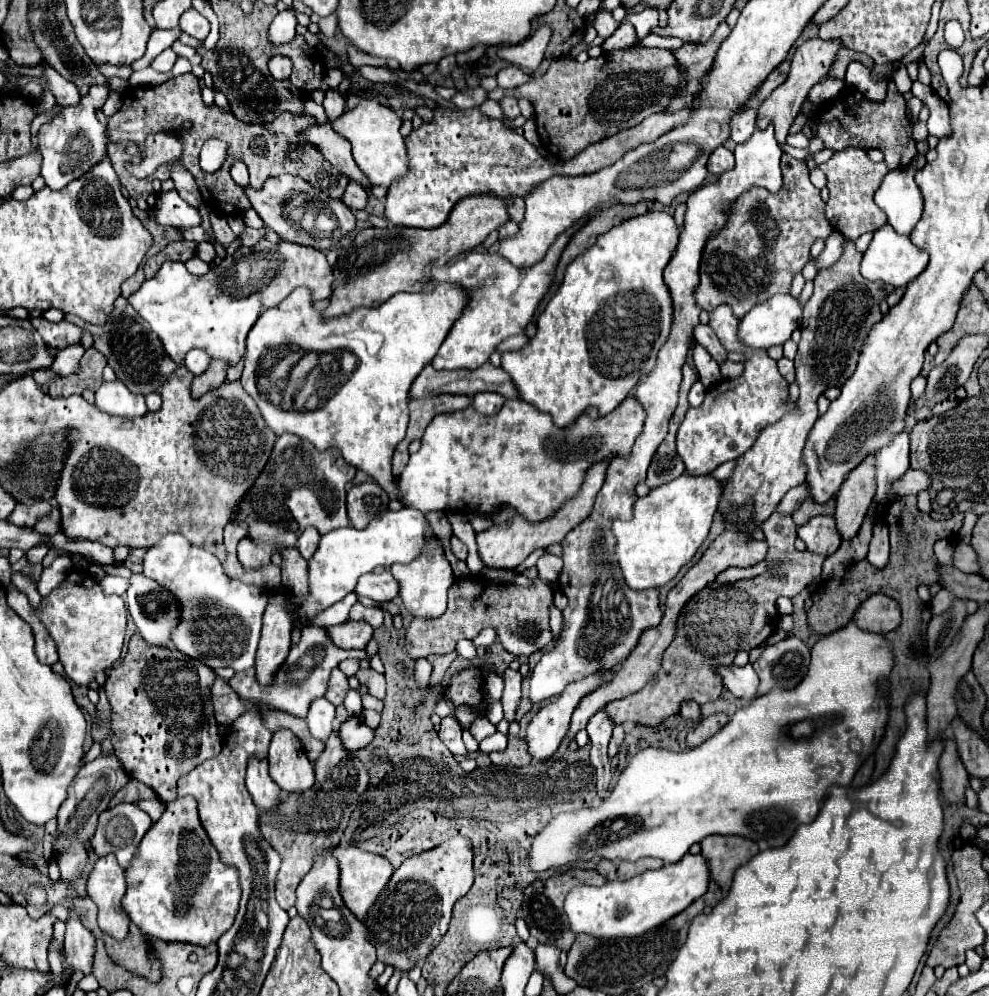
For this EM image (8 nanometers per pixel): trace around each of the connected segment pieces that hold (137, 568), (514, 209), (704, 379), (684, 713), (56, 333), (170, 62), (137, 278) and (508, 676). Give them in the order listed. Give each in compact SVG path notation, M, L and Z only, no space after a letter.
M129 549L129 557L123 561L123 565L129 567L133 573L141 573L143 555L145 555L145 549Z
M515 197L509 201L509 207L507 207L507 213L509 213L509 219L519 223L523 219L523 211L525 211L525 201L523 197Z
M695 345L695 349L693 349L693 361L695 361L695 367L699 371L699 381L707 389L711 389L711 387L715 387L715 385L719 385L723 381L723 377L719 373L717 361L709 355L709 351L705 347Z
M693 701L683 703L683 705L681 705L681 717L683 717L683 719L691 719L691 721L701 719L701 709L699 709L699 705L693 703Z
M39 317L39 319L29 319L33 323L33 327L39 331L39 335L43 337L45 345L51 349L65 349L73 343L81 341L81 333L83 329L69 323L69 321L61 321L61 323L49 323L47 319Z
M169 47L169 49L165 49L161 55L155 57L155 61L151 62L150 67L157 69L157 71L171 71L171 67L175 65L175 61L177 61L177 55L175 55L175 51Z
M139 267L137 271L135 271L135 275L131 275L123 285L121 285L121 295L123 297L129 297L129 295L133 295L139 287L141 287L141 283L145 281L145 275L143 275L143 267Z
M507 669L503 675L504 689L501 697L501 704L504 711L504 718L507 721L515 721L515 713L521 701L521 675L519 671Z

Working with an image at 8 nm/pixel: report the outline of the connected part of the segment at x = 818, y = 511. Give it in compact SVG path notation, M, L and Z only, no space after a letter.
M807 499L795 513L793 513L793 521L795 525L805 525L811 517L815 515L825 515L825 513L833 513L835 511L835 499L831 499L829 503L825 505L819 505L819 503L813 503L813 499Z

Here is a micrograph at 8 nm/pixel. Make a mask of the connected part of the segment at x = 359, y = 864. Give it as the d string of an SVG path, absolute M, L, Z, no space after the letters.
M337 847L333 851L333 857L339 861L339 893L343 897L343 903L357 919L363 919L365 911L369 911L369 907L373 907L377 895L389 881L393 867L385 857L361 851L357 847Z

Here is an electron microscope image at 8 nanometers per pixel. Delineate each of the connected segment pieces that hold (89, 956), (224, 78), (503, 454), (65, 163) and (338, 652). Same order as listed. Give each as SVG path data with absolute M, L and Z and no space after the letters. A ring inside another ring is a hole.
M67 903L71 919L67 921L67 933L65 933L65 959L69 963L69 975L83 973L89 975L93 967L93 955L95 955L95 935L87 931L77 915L71 909L71 903Z
M215 1L211 3L213 11L219 17L219 41L215 51L207 51L205 47L199 47L203 61L201 67L205 71L211 71L215 79L215 89L221 91L233 109L233 115L245 123L269 123L277 119L281 113L289 111L291 115L305 115L303 101L305 93L293 89L289 81L277 81L271 77L267 69L267 61L273 55L281 55L281 51L309 51L309 45L301 35L295 35L289 41L289 47L285 45L273 45L267 37L269 23L279 13L275 5L265 5L263 1L257 1L251 15L243 15L239 5L231 1Z
M627 397L617 409L613 409L613 411L607 413L607 415L599 415L595 407L589 407L589 411L585 411L583 415L579 415L579 419L575 419L571 425L567 425L567 427L563 427L563 429L559 429L559 427L551 421L551 415L539 411L537 407L533 407L531 403L527 403L527 401L523 401L523 399L507 399L507 403L501 407L501 411L499 411L497 415L491 415L491 417L481 415L481 413L475 411L473 407L467 407L467 409L463 409L463 411L455 411L455 413L441 413L441 415L435 415L433 421L427 425L427 429L425 429L425 433L423 433L423 437L421 437L421 449L419 449L417 453L411 455L409 465L405 467L405 471L403 471L401 477L399 477L399 489L403 491L403 499L401 499L401 501L403 501L403 505L413 507L413 509L419 509L419 511L423 511L423 513L429 513L429 511L445 511L445 509L467 511L467 509L471 507L471 509L475 509L477 513L493 515L493 513L499 511L503 505L511 505L525 521L529 521L529 523L541 523L541 521L537 521L537 519L543 519L547 513L549 513L547 519L551 519L569 499L573 499L573 497L579 493L579 489L581 489L581 485L583 485L583 481L585 481L585 473L589 471L591 465L595 465L595 463L599 463L599 461L603 461L603 459L615 459L615 457L627 459L627 457L629 457L629 451L631 451L631 447L633 447L633 443L635 443L635 439L639 437L639 433L641 433L641 429L643 429L643 423L645 423L645 409L641 407L641 403L639 403L635 397Z
M95 85L89 89L89 95L81 97L81 103L79 105L73 105L73 107L61 107L57 111L57 115L41 125L39 129L39 151L41 151L41 157L43 157L43 165L41 165L41 177L45 179L45 183L51 187L51 189L61 189L65 187L67 183L71 183L73 179L85 175L91 167L95 167L99 161L103 161L107 157L107 147L109 147L109 137L105 135L107 127L97 119L97 111L103 107L105 99L109 95L109 89L103 87L103 85ZM81 133L83 137L87 137L91 141L91 147L87 151L85 157L77 155L77 157L67 157L67 151L71 147L71 141L75 139L75 135Z
M309 625L301 631L301 641L299 645L291 647L291 653L285 661L285 665L281 665L281 669L277 671L275 675L275 681L271 687L261 687L255 679L255 669L247 669L243 673L237 673L229 685L237 691L237 695L243 699L243 701L263 701L265 705L271 705L275 709L281 709L281 711L287 711L295 717L305 717L307 715L307 709L309 709L309 703L317 697L323 697L325 691L327 691L327 683L329 683L329 675L331 671L345 659L349 657L357 657L359 661L363 659L369 659L369 667L377 673L383 673L383 663L379 659L379 655L367 655L365 649L341 649L337 647L331 639L329 639L329 633L325 631L325 627L317 627L317 625Z

